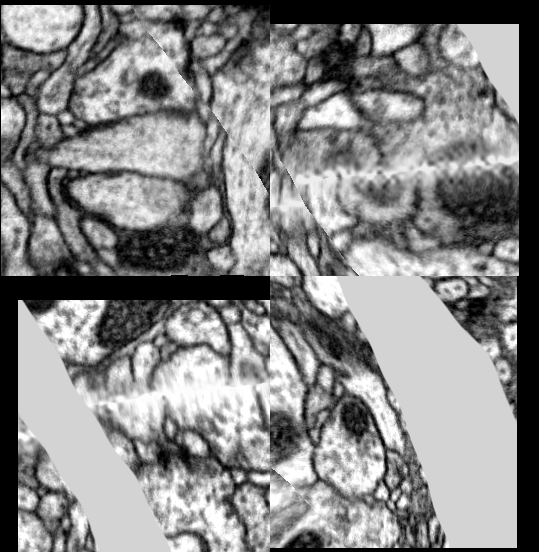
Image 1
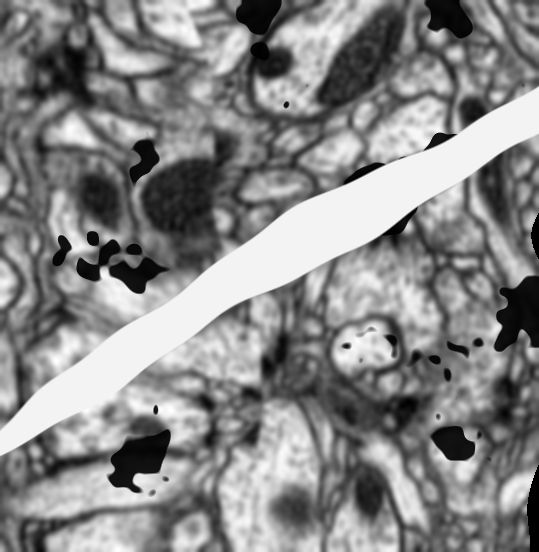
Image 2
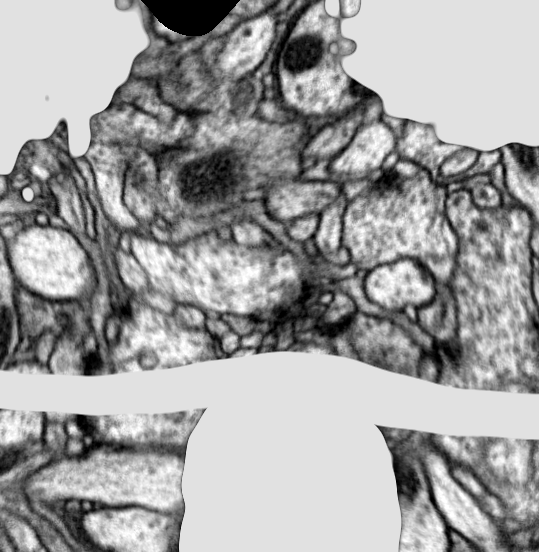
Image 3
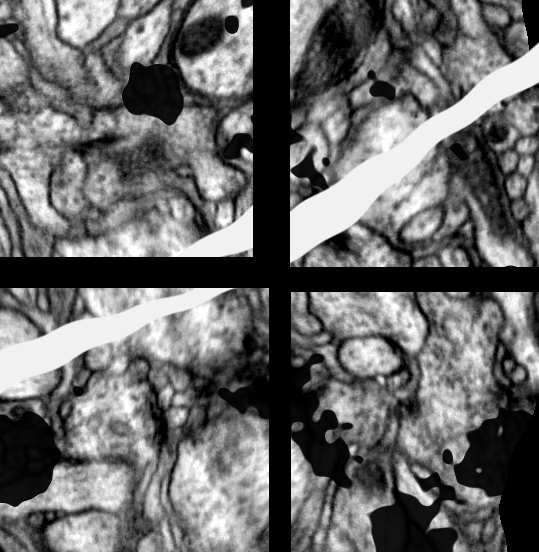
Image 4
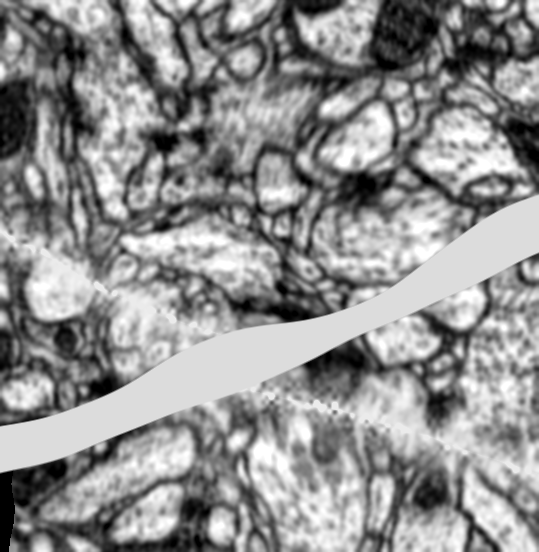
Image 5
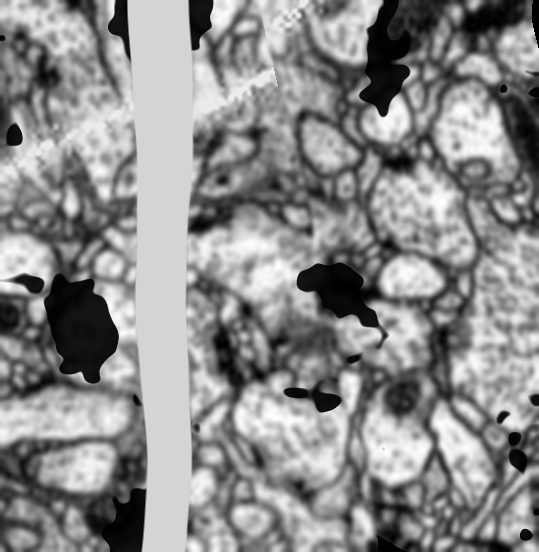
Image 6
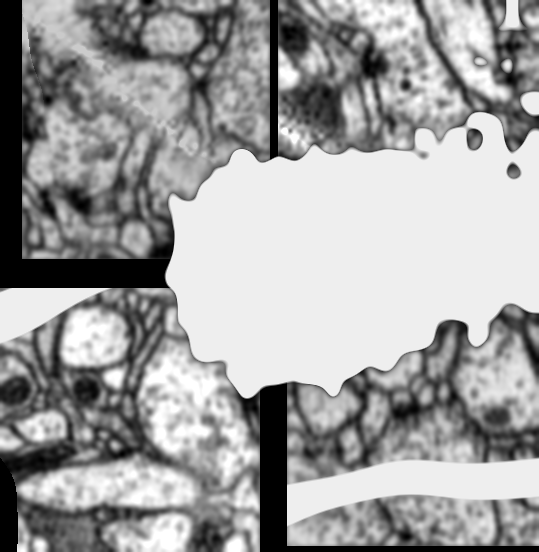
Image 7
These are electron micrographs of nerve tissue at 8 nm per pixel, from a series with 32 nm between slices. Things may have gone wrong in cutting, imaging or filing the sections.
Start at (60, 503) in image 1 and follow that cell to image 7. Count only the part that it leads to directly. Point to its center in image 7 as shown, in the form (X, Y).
(351, 449)

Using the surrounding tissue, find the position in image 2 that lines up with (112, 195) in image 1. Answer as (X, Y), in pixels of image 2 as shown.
(85, 541)

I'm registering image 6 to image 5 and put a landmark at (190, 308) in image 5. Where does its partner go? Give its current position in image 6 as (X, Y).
(226, 334)

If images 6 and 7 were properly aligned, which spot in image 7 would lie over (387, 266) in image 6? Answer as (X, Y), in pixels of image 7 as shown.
(148, 24)

